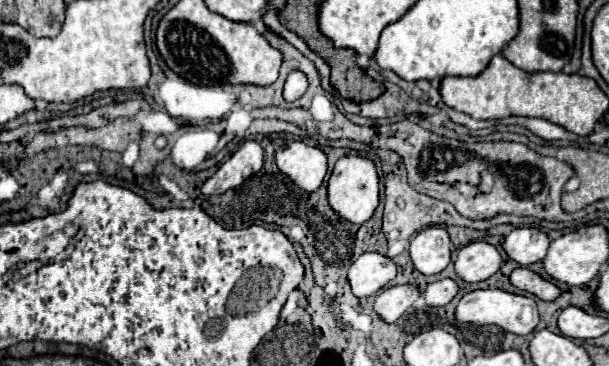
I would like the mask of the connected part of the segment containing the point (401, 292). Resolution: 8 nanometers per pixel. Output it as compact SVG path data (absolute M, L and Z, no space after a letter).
M394 285L386 287L376 295L374 311L386 321L394 323L404 315L408 307L412 307L422 297L422 291L416 285Z

